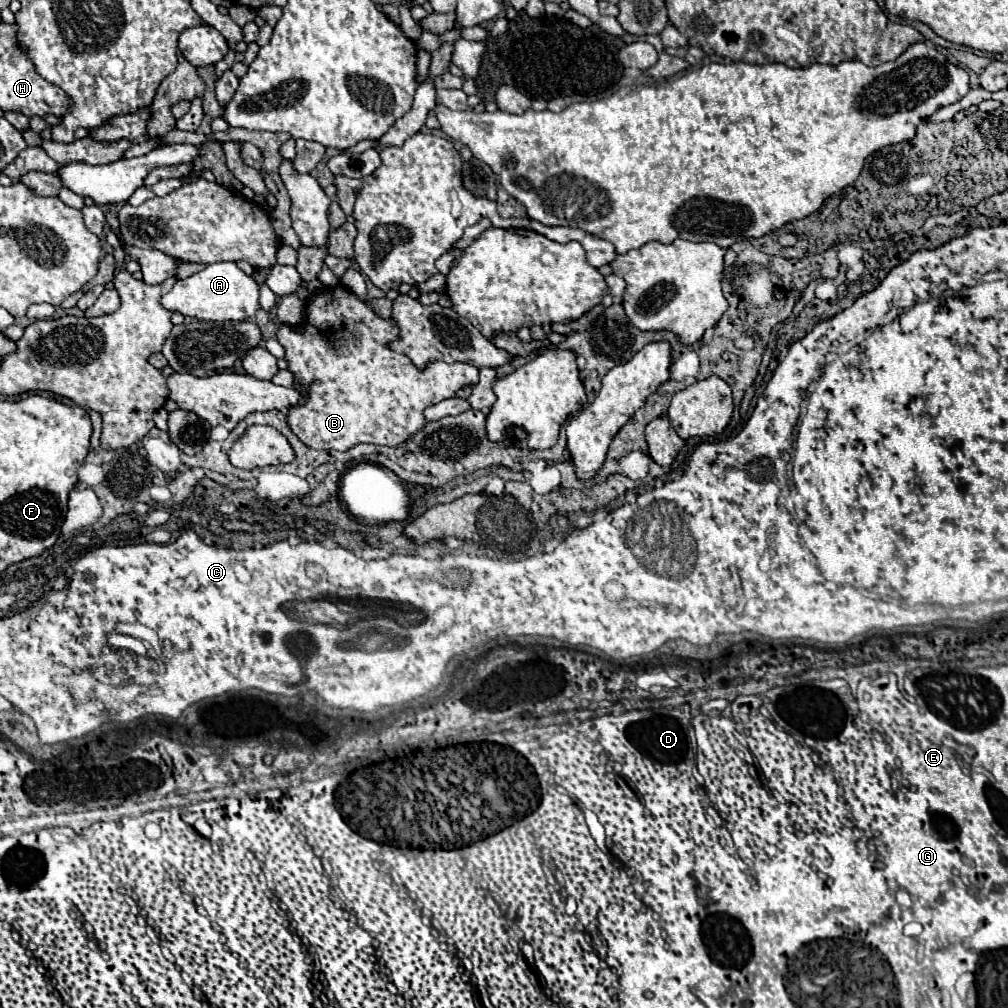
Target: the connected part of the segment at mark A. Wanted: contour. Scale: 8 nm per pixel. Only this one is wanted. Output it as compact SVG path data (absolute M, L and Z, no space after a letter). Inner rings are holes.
M234 262L208 264L202 272L196 272L184 280L176 280L172 290L162 296L160 304L166 310L212 322L226 322L226 320L240 322L252 318L260 310L258 284L254 282L252 276L246 276Z

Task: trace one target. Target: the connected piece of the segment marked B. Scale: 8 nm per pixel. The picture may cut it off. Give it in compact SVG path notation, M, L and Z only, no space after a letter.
M320 288L306 302L308 320L302 324L302 334L292 332L290 326L278 330L278 342L286 348L288 370L296 374L300 382L300 392L308 394L304 406L292 408L288 412L288 426L292 432L310 448L322 450L348 450L360 442L396 446L408 440L424 426L422 410L426 406L438 404L446 398L452 398L464 386L478 384L478 368L464 362L432 362L426 370L418 370L408 356L388 350L384 344L396 338L396 326L392 320L378 318L372 308L358 300L348 288Z

